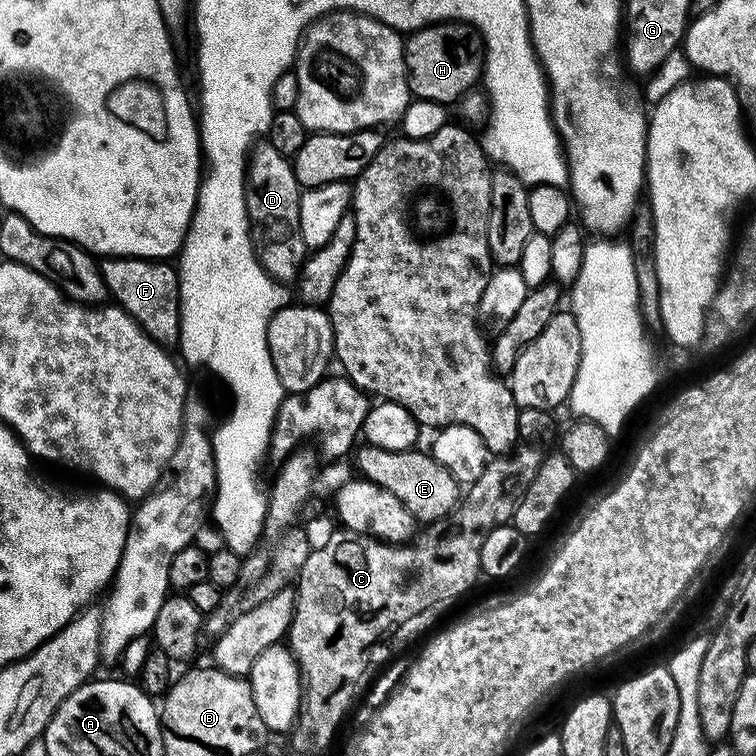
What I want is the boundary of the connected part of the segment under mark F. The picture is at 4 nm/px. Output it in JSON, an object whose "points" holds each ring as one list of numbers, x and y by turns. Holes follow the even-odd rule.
{"points":[[117,256,99,261,109,297,140,323,151,340,172,346,180,338,180,277,171,263,145,260,139,256],[116,299,116,300,115,300]]}

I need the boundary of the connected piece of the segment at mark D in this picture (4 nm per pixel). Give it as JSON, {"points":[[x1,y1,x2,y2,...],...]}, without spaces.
{"points":[[257,143,250,153,245,171,245,196,252,243,257,260,268,275,283,284,297,279,308,254,299,224,301,193,291,161,278,154,272,144]]}

